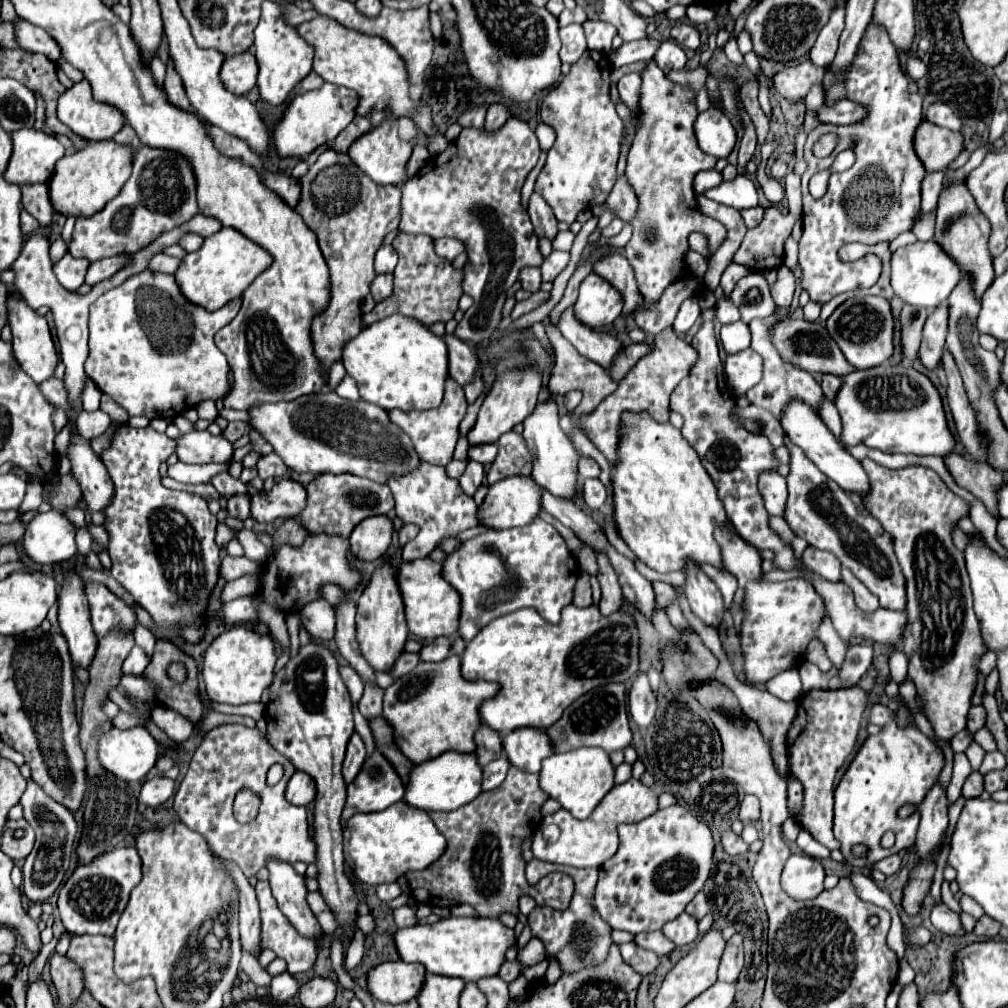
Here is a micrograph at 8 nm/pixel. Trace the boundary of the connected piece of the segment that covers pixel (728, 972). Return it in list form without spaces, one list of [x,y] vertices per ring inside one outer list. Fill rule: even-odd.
[[[735,934],[727,940],[725,952],[721,956],[719,980],[735,982],[741,970],[743,970],[743,938],[741,938],[741,934]]]

